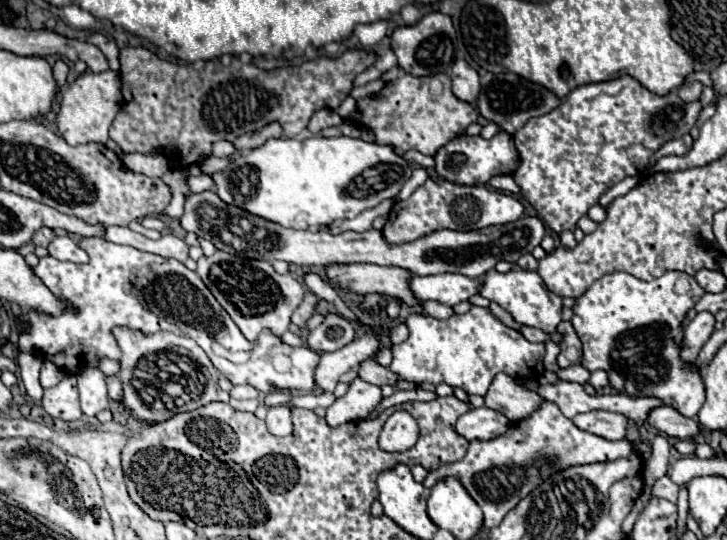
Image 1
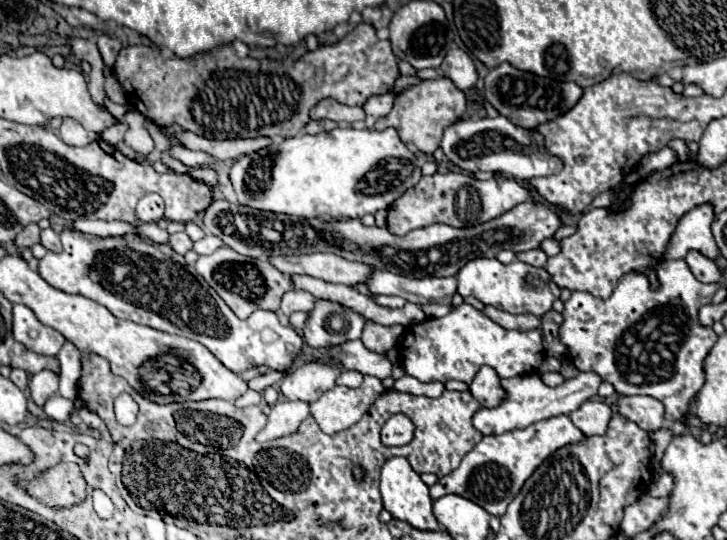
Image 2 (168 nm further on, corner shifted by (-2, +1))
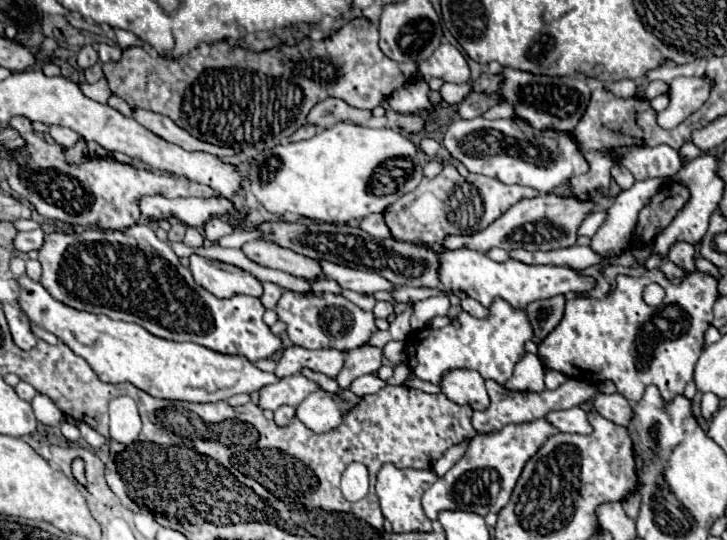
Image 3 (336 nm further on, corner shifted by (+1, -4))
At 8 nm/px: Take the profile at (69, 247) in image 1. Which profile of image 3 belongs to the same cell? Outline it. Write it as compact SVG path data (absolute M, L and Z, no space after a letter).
M41 228L37 230L31 230L31 232L19 232L15 242L13 242L13 248L15 250L21 250L21 252L31 252L31 250L41 250L43 244L45 244L45 232Z

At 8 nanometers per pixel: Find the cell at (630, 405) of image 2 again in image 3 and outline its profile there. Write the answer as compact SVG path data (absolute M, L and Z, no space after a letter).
M597 394L595 396L595 408L597 412L601 412L603 418L619 424L619 426L625 426L629 424L629 416L633 416L633 408L631 408L631 402L625 400L625 396L621 394Z

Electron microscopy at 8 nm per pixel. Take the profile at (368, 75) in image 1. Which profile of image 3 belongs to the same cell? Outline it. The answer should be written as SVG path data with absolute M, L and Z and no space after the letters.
M441 44L433 56L425 62L417 64L417 74L421 80L431 80L431 78L441 78L445 82L455 82L463 84L469 82L471 72L467 66L467 60L463 54L451 46L451 44Z

